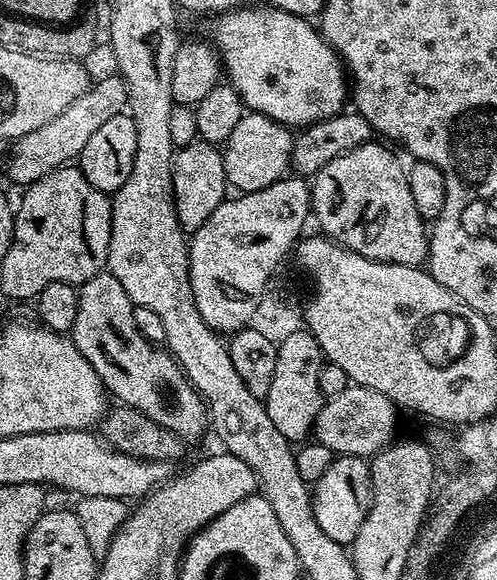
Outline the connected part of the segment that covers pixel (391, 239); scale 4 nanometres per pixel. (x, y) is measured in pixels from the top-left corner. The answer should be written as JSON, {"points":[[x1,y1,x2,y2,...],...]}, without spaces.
{"points":[[367,143,332,159,315,173,310,185,310,203,313,216,331,241,364,255,373,261,387,261,393,265,421,266,428,252,428,225,416,211,416,202,408,187,407,170,385,149,387,146]]}

